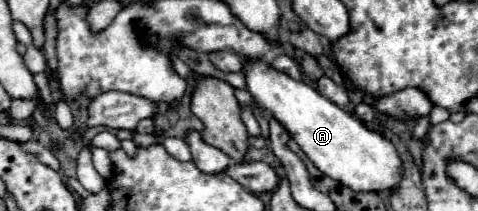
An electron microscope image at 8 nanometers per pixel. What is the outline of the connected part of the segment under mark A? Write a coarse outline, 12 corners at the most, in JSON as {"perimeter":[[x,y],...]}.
{"perimeter":[[249,60],[247,90],[335,182],[395,192],[397,148],[293,80]]}

